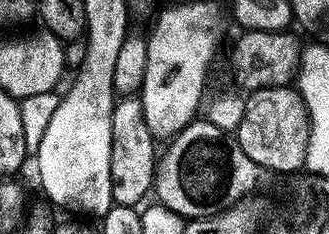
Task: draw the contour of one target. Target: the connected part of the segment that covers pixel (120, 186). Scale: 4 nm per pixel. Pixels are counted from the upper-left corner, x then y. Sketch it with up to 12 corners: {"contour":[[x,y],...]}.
{"contour":[[140,98],[111,117],[111,193],[136,208],[154,190],[159,147]]}

